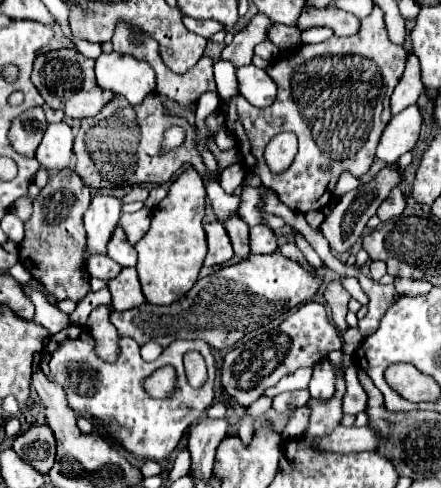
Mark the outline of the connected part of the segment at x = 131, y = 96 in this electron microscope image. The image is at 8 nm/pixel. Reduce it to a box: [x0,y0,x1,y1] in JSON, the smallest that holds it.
[96,53,154,105]

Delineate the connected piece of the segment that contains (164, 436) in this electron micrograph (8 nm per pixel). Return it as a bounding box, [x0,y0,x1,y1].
[40,323,217,463]

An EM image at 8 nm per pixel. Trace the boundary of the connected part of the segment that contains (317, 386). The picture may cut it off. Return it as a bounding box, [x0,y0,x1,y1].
[310,359,336,401]

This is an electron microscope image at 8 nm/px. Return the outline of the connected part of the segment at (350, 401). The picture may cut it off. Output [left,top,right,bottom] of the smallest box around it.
[342,365,366,415]

